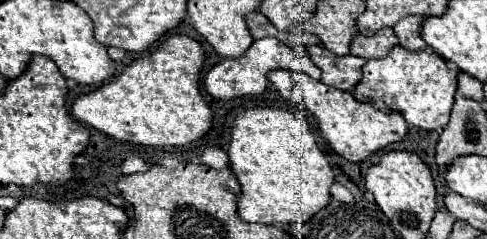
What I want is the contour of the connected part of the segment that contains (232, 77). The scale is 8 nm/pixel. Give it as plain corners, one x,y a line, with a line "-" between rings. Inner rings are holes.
265,37
265,39
253,41
253,45
249,47
249,51
243,57
239,57
239,59
221,59
211,71
207,71
205,73
205,89
215,99
223,99
223,101
245,97
245,95
261,95
267,89
267,73
271,73
275,69
301,71
301,73
305,73
313,79
321,79
321,71
317,69
317,65
313,65
307,51
299,53
299,51
287,47
285,43
277,41
275,37

